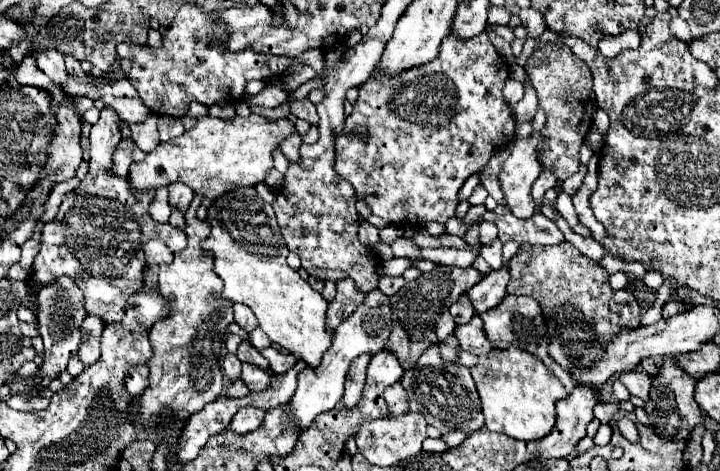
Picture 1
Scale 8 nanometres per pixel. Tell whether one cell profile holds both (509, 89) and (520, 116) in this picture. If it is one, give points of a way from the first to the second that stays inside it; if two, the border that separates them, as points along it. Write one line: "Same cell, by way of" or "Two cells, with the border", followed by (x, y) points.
Two cells, with the border (513, 107), (515, 107), (518, 104), (518, 102), (520, 102), (524, 97), (523, 84)

